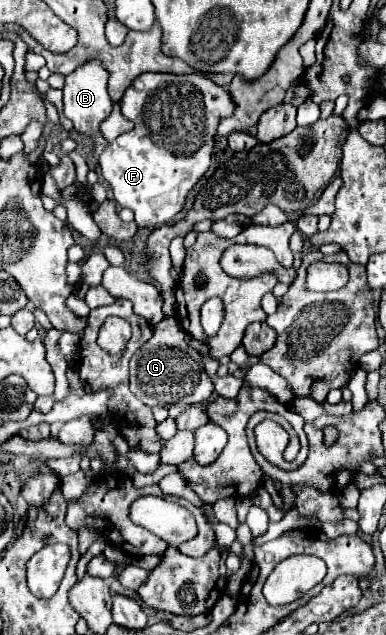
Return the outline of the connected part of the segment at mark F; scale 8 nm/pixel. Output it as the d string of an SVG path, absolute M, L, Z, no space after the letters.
M146 72L140 74L126 88L120 100L120 110L122 116L134 124L134 128L108 142L108 148L98 158L102 176L112 186L114 200L134 212L134 220L138 226L164 226L182 210L186 194L208 170L212 160L216 126L220 118L234 112L234 104L228 92L208 78Z

